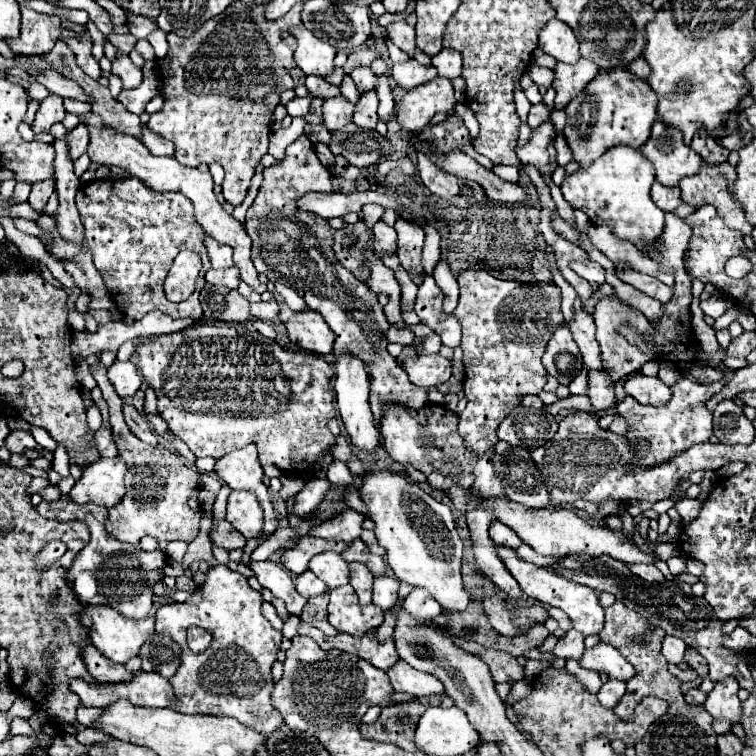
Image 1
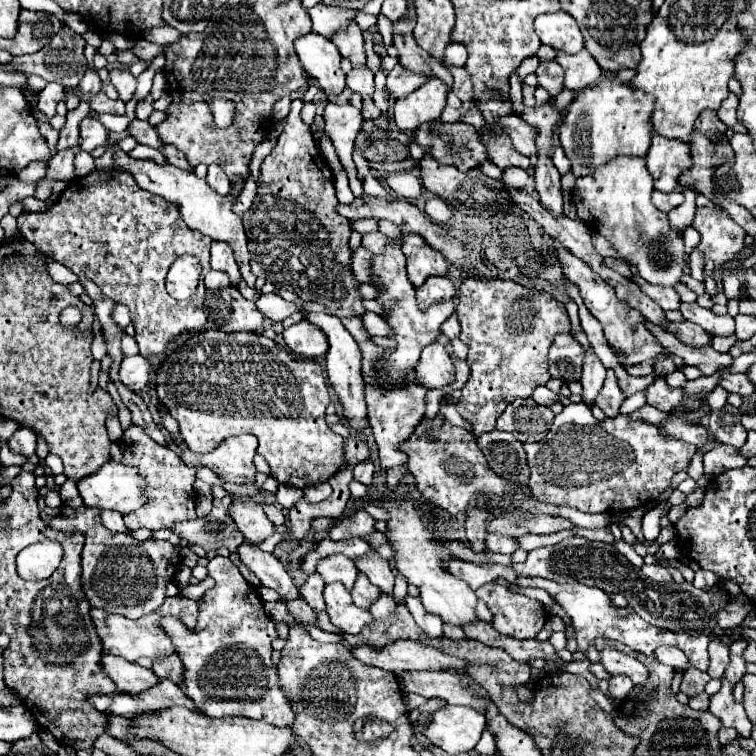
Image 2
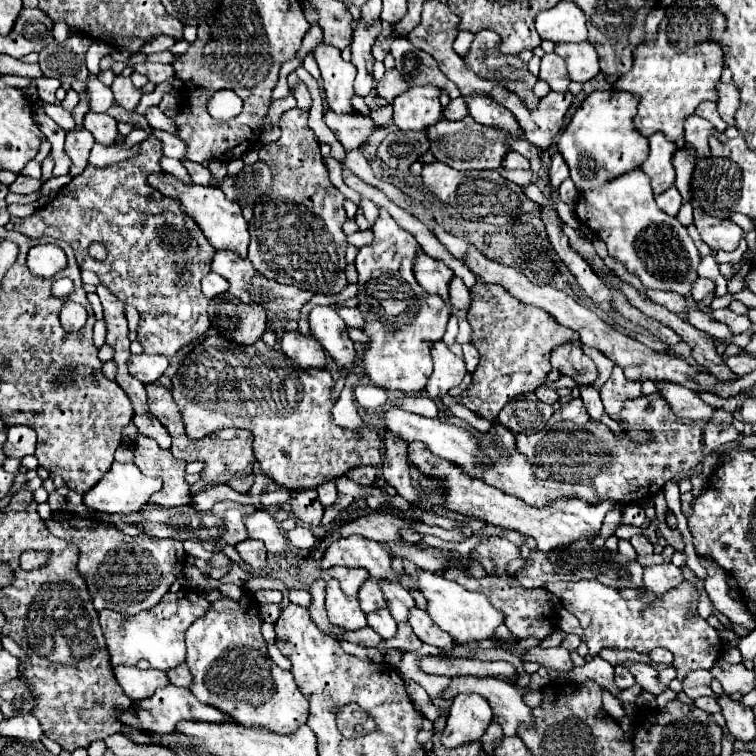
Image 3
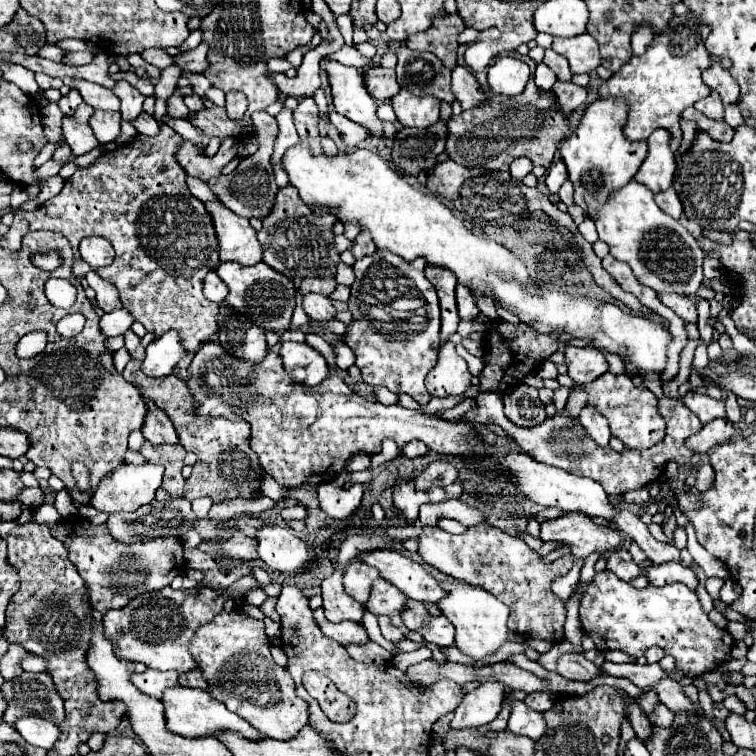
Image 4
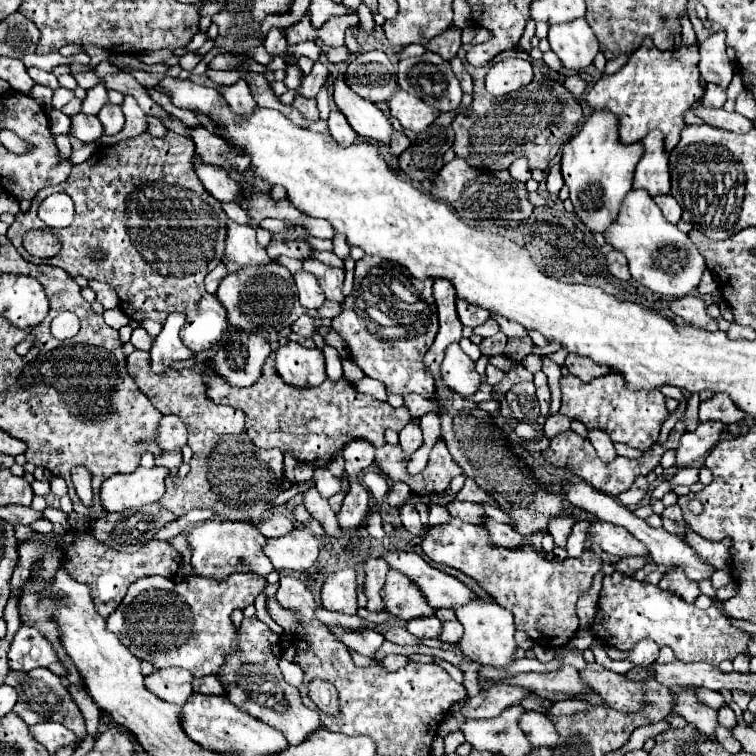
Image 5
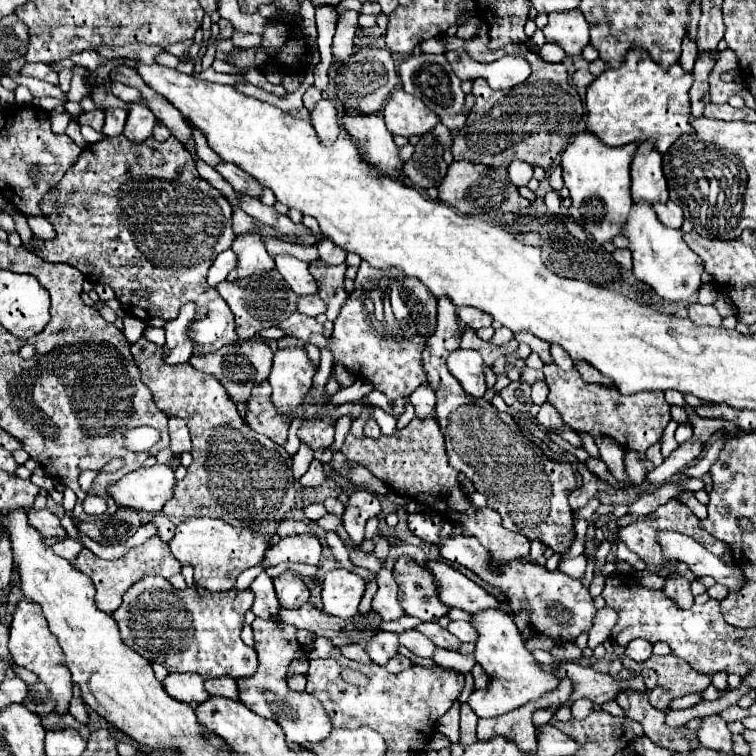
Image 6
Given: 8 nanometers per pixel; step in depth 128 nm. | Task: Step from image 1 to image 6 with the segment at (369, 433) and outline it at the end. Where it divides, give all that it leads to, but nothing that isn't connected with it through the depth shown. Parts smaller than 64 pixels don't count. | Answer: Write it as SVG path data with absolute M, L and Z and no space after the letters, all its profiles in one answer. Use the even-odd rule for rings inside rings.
M276 256L274 262L276 262L276 268L282 274L282 278L290 284L290 288L298 296L308 296L308 294L318 292L318 284L316 284L314 276L308 272L306 262L298 260L294 256Z

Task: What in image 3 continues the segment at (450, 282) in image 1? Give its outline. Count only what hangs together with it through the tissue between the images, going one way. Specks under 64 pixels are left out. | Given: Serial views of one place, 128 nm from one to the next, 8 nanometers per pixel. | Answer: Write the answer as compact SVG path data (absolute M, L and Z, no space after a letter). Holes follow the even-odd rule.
M378 206L378 210L378 220L372 228L374 244L360 248L356 256L356 270L360 276L358 308L368 320L364 332L370 336L370 344L364 352L364 376L384 390L400 390L404 394L424 396L428 376L432 374L430 346L436 340L442 340L452 306L444 304L438 294L428 294L420 288L412 274L418 242L410 232L400 228L384 208ZM380 282L407 284L384 288L380 298Z

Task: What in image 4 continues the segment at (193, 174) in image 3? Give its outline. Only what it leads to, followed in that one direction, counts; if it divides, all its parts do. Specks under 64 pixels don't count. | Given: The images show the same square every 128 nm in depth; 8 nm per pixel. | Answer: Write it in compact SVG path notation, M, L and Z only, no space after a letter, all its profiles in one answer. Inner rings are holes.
M254 112L252 122L254 122L254 128L256 128L258 152L244 158L232 174L218 176L216 180L208 180L208 186L224 202L224 206L230 208L232 212L236 212L238 216L264 218L270 212L272 202L274 202L276 192L278 192L278 188L272 184L274 182L274 172L272 172L272 164L270 164L274 140L276 140L276 134L278 134L278 124L276 124L276 118L270 116L268 112Z

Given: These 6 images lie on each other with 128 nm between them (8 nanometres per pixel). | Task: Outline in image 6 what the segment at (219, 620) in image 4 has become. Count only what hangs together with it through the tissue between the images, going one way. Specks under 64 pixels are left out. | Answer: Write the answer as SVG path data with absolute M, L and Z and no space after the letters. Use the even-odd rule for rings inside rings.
M260 620L252 622L254 632L254 650L258 656L258 670L244 680L236 680L238 684L238 698L256 714L264 718L274 718L284 734L286 742L290 744L304 744L304 742L322 742L328 738L332 724L324 706L310 696L308 692L290 692L286 684L286 675L290 663L300 654L300 644L296 640L296 628L282 624L280 620Z

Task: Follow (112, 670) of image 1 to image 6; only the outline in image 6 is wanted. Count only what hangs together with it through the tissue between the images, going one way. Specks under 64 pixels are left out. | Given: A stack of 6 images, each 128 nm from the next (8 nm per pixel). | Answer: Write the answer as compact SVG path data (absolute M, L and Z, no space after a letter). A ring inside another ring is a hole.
M196 672L168 674L162 680L162 684L164 684L164 690L168 692L168 696L172 696L174 700L186 702L192 708L196 708L198 704L202 704L208 698L208 692L204 690L204 680Z

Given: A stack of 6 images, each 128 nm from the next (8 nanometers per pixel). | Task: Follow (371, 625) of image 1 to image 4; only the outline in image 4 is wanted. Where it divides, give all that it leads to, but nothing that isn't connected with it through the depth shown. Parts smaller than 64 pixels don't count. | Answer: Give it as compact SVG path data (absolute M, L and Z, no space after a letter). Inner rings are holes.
M336 570L330 578L322 582L322 598L324 598L324 612L330 622L342 620L360 622L364 616L366 608L344 592L342 570Z

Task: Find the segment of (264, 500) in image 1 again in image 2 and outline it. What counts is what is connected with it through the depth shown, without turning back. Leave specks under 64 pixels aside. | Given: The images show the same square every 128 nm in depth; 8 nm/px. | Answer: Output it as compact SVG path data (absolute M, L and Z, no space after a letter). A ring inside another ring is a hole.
M240 434L222 442L210 454L194 454L190 450L180 450L176 444L172 448L182 454L182 460L188 466L206 466L210 468L222 482L232 484L250 484L255 482L254 454L258 440L252 434ZM262 502L262 508L264 508L264 512L266 512L266 516L268 516L268 520L270 520L272 524L284 524L284 522L286 522L284 514L282 514L280 510L276 510L272 504Z

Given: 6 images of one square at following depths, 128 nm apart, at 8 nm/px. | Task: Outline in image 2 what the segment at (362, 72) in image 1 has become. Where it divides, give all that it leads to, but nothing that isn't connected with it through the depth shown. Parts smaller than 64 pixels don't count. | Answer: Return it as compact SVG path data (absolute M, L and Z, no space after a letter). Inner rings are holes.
M350 24L344 32L338 32L332 42L338 46L340 54L352 62L354 68L366 68L364 38L358 24Z

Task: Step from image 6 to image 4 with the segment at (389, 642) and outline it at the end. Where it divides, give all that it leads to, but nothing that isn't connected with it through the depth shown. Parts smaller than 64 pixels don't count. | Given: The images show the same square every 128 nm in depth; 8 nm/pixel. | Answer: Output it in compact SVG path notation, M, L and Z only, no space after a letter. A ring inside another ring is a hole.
M322 608L314 610L314 620L316 620L316 624L320 626L320 630L328 638L332 638L332 640L336 640L336 642L340 642L344 646L346 644L362 644L362 642L370 640L362 624L356 624L356 622L338 622L338 624L328 622Z

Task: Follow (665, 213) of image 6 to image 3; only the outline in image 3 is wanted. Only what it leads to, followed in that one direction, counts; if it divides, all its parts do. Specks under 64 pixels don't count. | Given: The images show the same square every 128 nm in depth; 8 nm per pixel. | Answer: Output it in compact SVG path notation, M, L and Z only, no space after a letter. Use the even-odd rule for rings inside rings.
M672 186L670 190L666 190L666 192L662 192L662 194L656 196L656 204L658 204L658 208L664 210L666 214L676 216L678 210L680 210L680 204L682 204L682 196L680 196L680 192Z

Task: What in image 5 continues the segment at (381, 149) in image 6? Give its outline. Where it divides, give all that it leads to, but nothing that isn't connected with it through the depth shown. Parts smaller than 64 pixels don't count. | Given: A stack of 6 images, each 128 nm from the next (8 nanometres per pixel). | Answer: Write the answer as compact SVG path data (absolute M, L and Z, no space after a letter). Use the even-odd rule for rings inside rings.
M342 78L334 82L334 102L360 136L378 144L390 144L390 134L394 132L392 124L376 104L356 96L356 92L352 92L352 88Z

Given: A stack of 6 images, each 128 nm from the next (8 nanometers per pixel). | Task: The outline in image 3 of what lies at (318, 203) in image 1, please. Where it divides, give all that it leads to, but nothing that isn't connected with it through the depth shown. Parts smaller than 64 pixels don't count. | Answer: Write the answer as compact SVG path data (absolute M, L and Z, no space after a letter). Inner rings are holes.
M468 244L468 250L464 254L464 260L466 260L466 266L468 270L478 276L480 280L484 282L492 282L492 284L500 284L504 286L514 298L518 298L520 302L524 304L534 304L538 308L544 308L546 312L550 312L558 324L562 326L568 326L572 328L574 332L580 334L580 342L582 344L588 344L588 346L594 346L598 348L604 356L608 356L612 360L614 356L614 364L620 366L624 370L624 376L628 380L668 380L668 382L676 382L676 384L682 384L686 388L692 388L692 390L698 390L698 384L694 382L694 376L698 374L696 368L692 368L684 358L680 356L668 356L668 354L658 354L654 350L650 350L648 346L644 346L642 342L630 338L630 336L624 336L622 332L614 330L608 322L604 322L600 316L596 316L592 310L584 308L582 304L578 304L576 300L572 300L570 296L566 296L564 292L552 288L552 286L536 286L532 282L528 282L528 278L524 274L520 274L516 268L508 268L508 266L502 266L498 262L492 262L488 260L484 254L480 254L472 244Z

